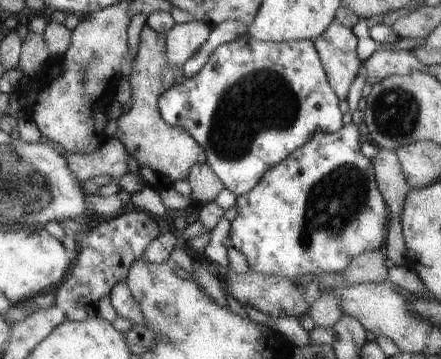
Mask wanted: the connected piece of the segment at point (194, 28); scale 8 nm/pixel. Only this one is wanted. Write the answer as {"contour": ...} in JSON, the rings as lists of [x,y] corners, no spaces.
{"contour":[[[191,20],[185,23],[174,23],[165,35],[165,61],[169,67],[183,65],[209,37],[209,29],[201,21]]]}

